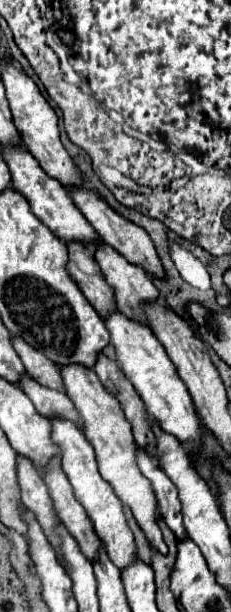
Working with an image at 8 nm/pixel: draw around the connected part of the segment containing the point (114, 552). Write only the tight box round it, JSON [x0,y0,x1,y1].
[51,418,137,570]

